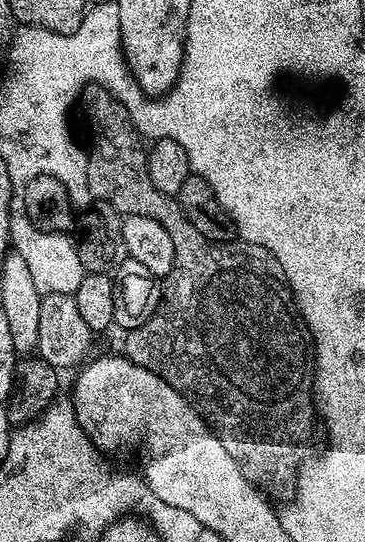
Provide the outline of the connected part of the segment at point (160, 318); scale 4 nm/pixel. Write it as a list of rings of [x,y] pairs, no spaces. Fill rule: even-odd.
[[[91,83],[80,94],[79,107],[85,110],[85,115],[89,118],[90,125],[93,126],[93,136],[90,137],[89,143],[87,142],[87,158],[83,163],[83,183],[88,194],[90,191],[96,202],[111,205],[121,212],[122,216],[138,214],[141,217],[151,217],[152,220],[159,222],[164,229],[167,229],[167,234],[171,237],[174,245],[174,265],[169,275],[166,275],[163,279],[161,300],[155,309],[155,313],[139,329],[124,332],[125,348],[123,348],[123,354],[125,358],[130,359],[135,365],[163,377],[163,381],[167,381],[167,385],[171,385],[171,389],[178,391],[192,405],[194,410],[200,412],[202,419],[209,424],[213,434],[216,435],[219,441],[223,441],[223,449],[227,449],[227,453],[231,453],[235,465],[239,465],[239,469],[247,477],[247,481],[253,484],[254,487],[266,489],[265,487],[281,487],[284,483],[292,484],[296,480],[298,468],[301,467],[307,455],[305,449],[309,443],[309,438],[313,435],[313,419],[315,423],[313,348],[309,344],[300,316],[296,312],[296,304],[289,294],[288,286],[275,273],[270,277],[269,285],[267,283],[267,273],[278,268],[275,257],[259,245],[251,245],[244,241],[216,243],[207,237],[203,237],[203,233],[199,233],[199,229],[195,229],[195,225],[191,225],[191,221],[187,221],[187,217],[177,203],[176,198],[159,193],[159,189],[155,189],[155,185],[151,185],[151,173],[147,173],[146,144],[143,142],[142,136],[137,134],[137,126],[131,121],[125,106],[111,92],[100,87],[98,83]]]

